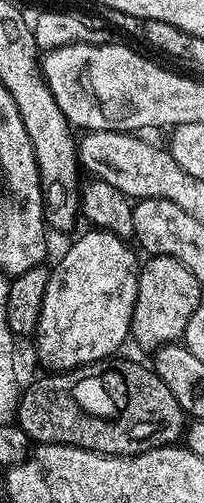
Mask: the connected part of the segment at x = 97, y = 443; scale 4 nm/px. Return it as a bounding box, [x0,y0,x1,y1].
[16,356,188,454]

